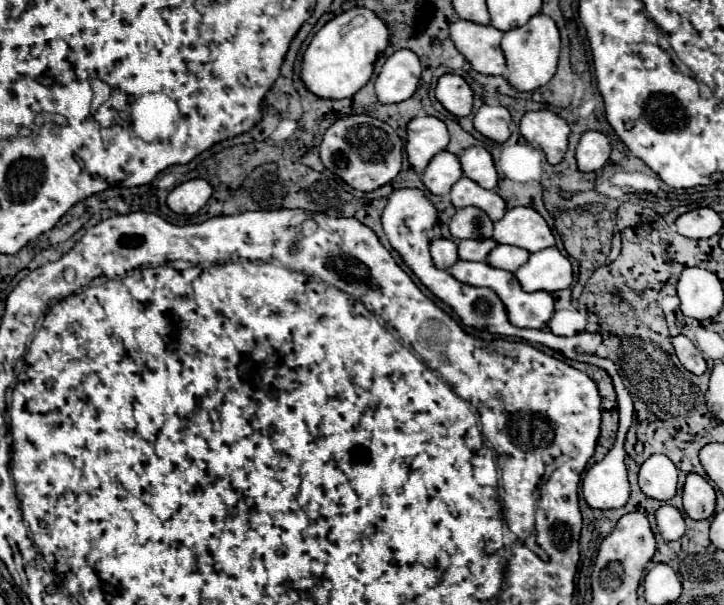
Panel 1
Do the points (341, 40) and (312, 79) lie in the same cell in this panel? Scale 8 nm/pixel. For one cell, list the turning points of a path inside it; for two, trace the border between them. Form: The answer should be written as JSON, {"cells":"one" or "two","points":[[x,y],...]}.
{"cells":"one","points":[[329,62]]}

